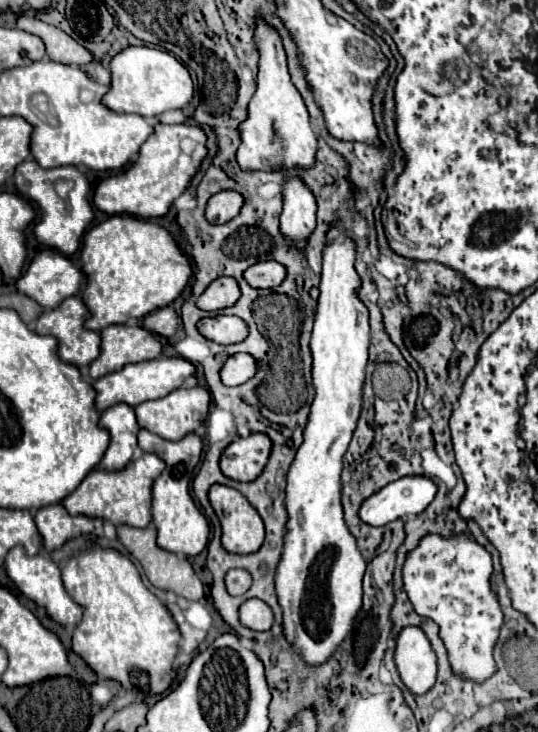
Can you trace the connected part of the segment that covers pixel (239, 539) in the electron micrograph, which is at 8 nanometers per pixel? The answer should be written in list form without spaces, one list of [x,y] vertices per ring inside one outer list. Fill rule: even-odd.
[[[214,484],[210,504],[222,524],[222,546],[232,554],[256,552],[264,542],[264,524],[254,506],[234,488]]]

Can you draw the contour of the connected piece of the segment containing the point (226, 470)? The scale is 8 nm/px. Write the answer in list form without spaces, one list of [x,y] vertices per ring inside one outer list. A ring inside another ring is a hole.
[[[250,434],[248,438],[238,438],[222,452],[222,458],[220,458],[222,474],[238,482],[254,482],[266,468],[270,452],[272,452],[272,440],[266,434]]]

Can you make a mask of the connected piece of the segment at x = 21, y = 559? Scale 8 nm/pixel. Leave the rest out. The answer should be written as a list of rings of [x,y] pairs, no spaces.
[[[12,548],[6,556],[6,572],[10,576],[10,580],[18,586],[18,590],[34,600],[38,606],[44,606],[46,612],[62,626],[76,626],[78,620],[78,608],[80,604],[76,604],[72,600],[72,596],[64,590],[62,578],[60,578],[60,568],[54,560],[50,560],[48,554],[36,554],[36,556],[28,556],[24,552],[24,548]]]

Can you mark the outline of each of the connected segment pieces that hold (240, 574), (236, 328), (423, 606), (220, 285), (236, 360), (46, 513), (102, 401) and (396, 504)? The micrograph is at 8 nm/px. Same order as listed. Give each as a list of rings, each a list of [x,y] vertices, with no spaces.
[[[230,570],[226,574],[226,588],[232,596],[240,596],[244,592],[248,592],[248,588],[252,586],[252,576],[246,570]]]
[[[238,316],[202,318],[198,322],[198,330],[202,332],[202,336],[218,344],[236,344],[248,336],[248,324]]]
[[[430,534],[422,538],[420,546],[414,548],[404,562],[404,590],[414,610],[440,626],[440,638],[448,650],[452,672],[474,684],[486,682],[498,670],[492,654],[500,636],[504,612],[496,592],[492,592],[490,576],[490,554],[466,534],[448,540]]]
[[[218,278],[204,290],[204,294],[196,300],[196,304],[202,310],[214,312],[214,310],[234,306],[238,302],[240,294],[242,292],[240,292],[238,282],[234,278]]]
[[[234,354],[226,360],[224,368],[220,370],[222,382],[226,386],[240,386],[250,380],[258,372],[258,362],[250,354]]]
[[[60,502],[40,508],[36,512],[34,520],[44,538],[46,552],[60,548],[68,538],[74,538],[78,534],[102,536],[102,520],[100,518],[70,516]]]
[[[162,356],[162,358],[154,358],[154,360],[144,360],[138,364],[128,364],[126,368],[106,374],[102,378],[98,378],[94,382],[94,390],[96,390],[96,410],[106,410],[112,404],[124,402],[130,406],[138,406],[146,400],[156,400],[156,398],[164,398],[166,394],[170,394],[172,390],[180,388],[184,384],[184,380],[188,376],[196,374],[196,366],[180,356]]]
[[[404,476],[364,500],[360,518],[370,526],[386,526],[398,518],[418,516],[436,496],[438,488],[428,476]]]

